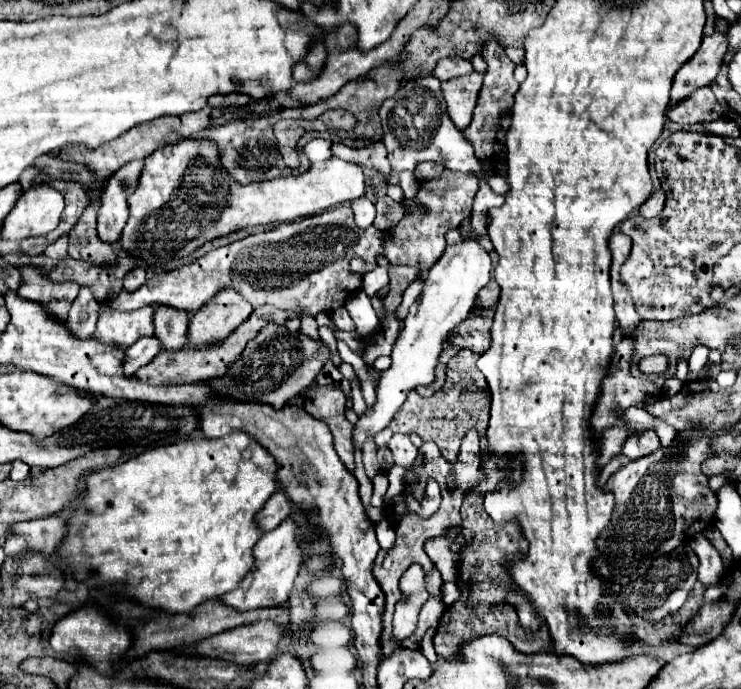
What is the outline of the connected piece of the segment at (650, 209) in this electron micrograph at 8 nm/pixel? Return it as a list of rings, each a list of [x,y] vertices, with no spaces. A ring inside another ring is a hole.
[[[654,190],[652,196],[648,198],[648,202],[644,202],[644,206],[640,206],[640,216],[654,218],[664,210],[664,204],[666,204],[664,190]]]

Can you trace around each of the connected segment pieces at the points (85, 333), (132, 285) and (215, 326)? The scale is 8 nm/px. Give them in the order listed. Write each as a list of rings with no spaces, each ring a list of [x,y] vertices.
[[[82,286],[80,294],[76,296],[76,300],[72,304],[72,310],[68,314],[68,326],[70,326],[70,330],[78,338],[88,338],[90,334],[94,334],[100,310],[102,310],[102,306],[96,304],[92,290],[86,288],[86,286]]]
[[[134,268],[126,274],[124,278],[124,288],[126,290],[136,290],[146,282],[146,270],[144,268]]]
[[[234,288],[220,290],[208,304],[192,314],[190,338],[192,346],[216,342],[234,332],[252,314],[252,304]]]

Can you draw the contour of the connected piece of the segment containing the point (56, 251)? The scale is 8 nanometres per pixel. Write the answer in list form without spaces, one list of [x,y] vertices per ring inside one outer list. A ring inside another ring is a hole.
[[[64,234],[58,240],[54,240],[52,244],[48,244],[44,254],[50,258],[66,258],[68,256],[68,236]]]

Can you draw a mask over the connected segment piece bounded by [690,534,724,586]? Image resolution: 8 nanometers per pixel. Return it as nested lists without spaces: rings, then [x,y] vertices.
[[[694,536],[690,542],[692,550],[696,552],[700,566],[698,566],[698,580],[706,586],[712,586],[716,582],[720,582],[720,578],[724,576],[722,570],[722,558],[718,554],[718,550],[710,544],[710,540],[706,536]]]

